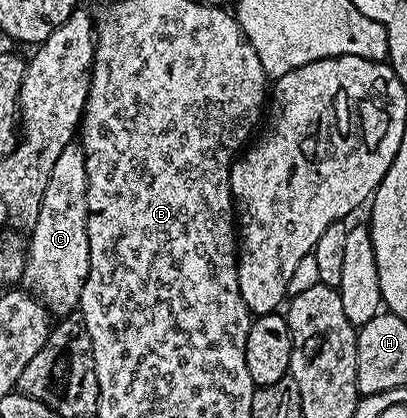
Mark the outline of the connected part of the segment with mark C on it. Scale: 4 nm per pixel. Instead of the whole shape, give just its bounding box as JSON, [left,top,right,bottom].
[23,142,89,318]

